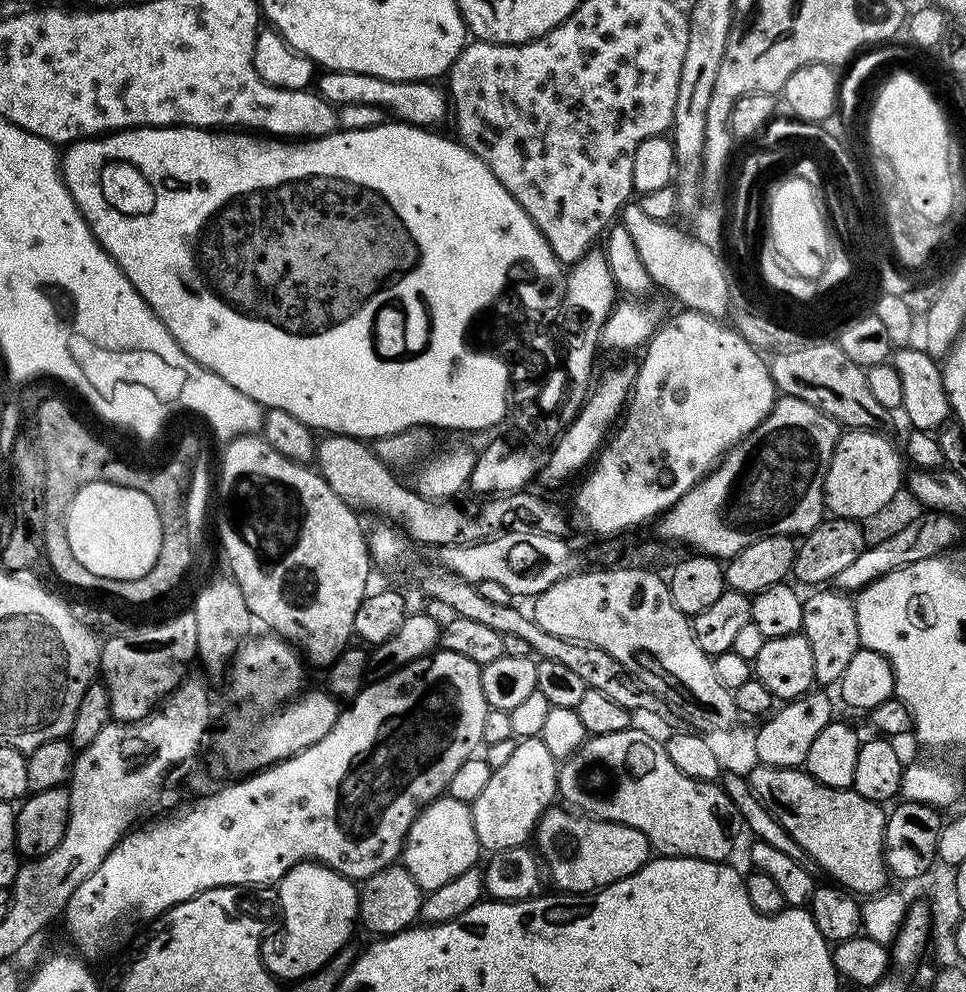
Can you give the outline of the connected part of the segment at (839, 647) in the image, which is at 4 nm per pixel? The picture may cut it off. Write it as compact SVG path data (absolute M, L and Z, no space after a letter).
M816 590L813 596L805 595L802 606L802 626L800 632L810 642L810 655L814 658L814 681L817 685L828 686L824 684L839 685L842 674L846 674L846 666L858 654L862 647L860 635L858 634L858 614L853 597L848 594L841 594L839 591L824 592L828 590Z

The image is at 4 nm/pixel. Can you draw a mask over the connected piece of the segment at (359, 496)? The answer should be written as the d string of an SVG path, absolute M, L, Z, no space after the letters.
M328 434L319 441L315 463L318 465L318 471L324 477L324 481L331 486L334 494L338 494L346 503L353 508L364 512L377 512L377 517L399 526L407 534L411 541L418 540L422 544L436 544L437 549L446 546L458 546L459 544L476 544L479 540L490 540L493 536L499 536L501 532L511 529L512 524L517 520L517 525L525 529L541 532L547 536L567 537L568 516L550 500L543 500L540 496L535 496L532 490L523 492L510 492L507 494L496 494L484 504L481 512L467 512L462 505L455 499L428 499L421 496L415 487L400 484L400 480L395 476L393 469L385 464L379 456L376 455L373 445L365 442L358 436L338 436Z

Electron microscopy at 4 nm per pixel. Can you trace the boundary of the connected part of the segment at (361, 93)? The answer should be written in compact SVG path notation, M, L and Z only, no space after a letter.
M325 71L324 77L320 80L320 88L318 87L318 94L323 100L327 100L333 106L341 106L344 104L364 103L376 104L378 107L383 108L385 113L391 114L392 112L397 121L405 124L415 124L417 126L436 126L436 123L443 118L444 115L449 115L450 100L446 95L443 87L435 88L436 84L426 80L416 81L388 81L380 77L372 77L370 74L348 73L348 72L335 72Z

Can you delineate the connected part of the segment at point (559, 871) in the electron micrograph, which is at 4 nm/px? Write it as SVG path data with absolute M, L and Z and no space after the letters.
M553 806L544 811L536 826L534 844L546 865L551 883L553 880L564 894L591 894L633 876L650 859L646 834L625 824L598 820L564 806Z

